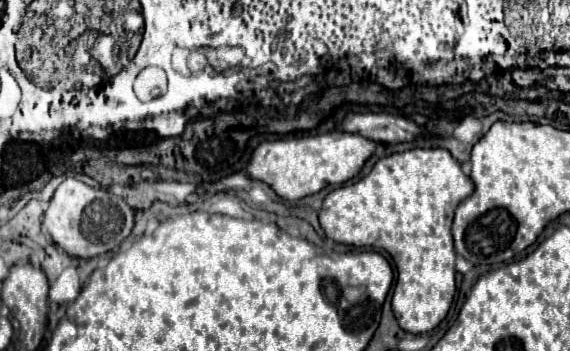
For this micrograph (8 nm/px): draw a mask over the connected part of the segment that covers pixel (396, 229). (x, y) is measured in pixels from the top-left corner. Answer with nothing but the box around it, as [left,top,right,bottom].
[320,150,474,334]

